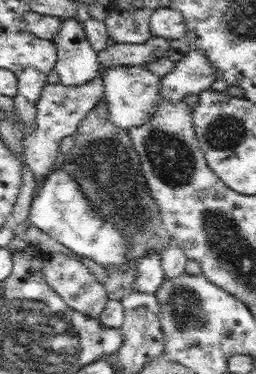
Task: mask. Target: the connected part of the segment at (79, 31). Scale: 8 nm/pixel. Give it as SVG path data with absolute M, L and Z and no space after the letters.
M62 17L60 35L53 40L57 50L55 71L65 87L82 87L100 74L98 53L88 42L84 25L74 17Z

